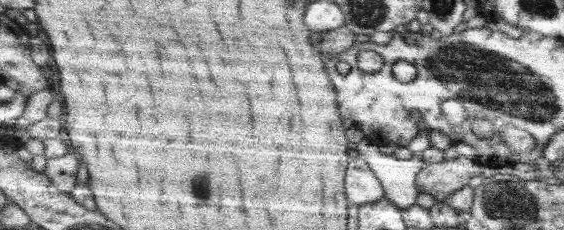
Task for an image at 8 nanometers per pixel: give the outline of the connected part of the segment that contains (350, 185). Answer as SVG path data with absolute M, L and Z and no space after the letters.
M359 155L357 159L351 159L347 171L347 199L351 199L353 205L363 207L369 203L379 203L385 195L387 191L377 173L369 169L367 157Z

